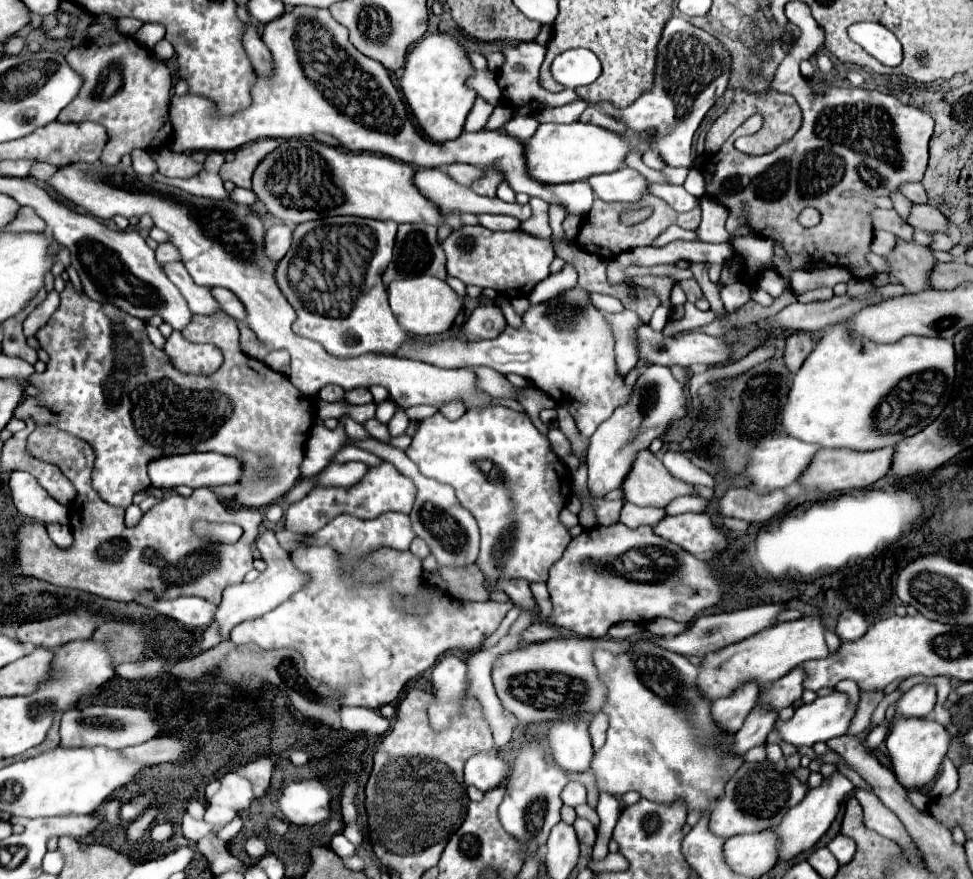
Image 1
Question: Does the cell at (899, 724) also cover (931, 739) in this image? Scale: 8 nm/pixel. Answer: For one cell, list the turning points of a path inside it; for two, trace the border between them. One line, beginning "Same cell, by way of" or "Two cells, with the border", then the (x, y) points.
Same cell, by way of (922, 745)

